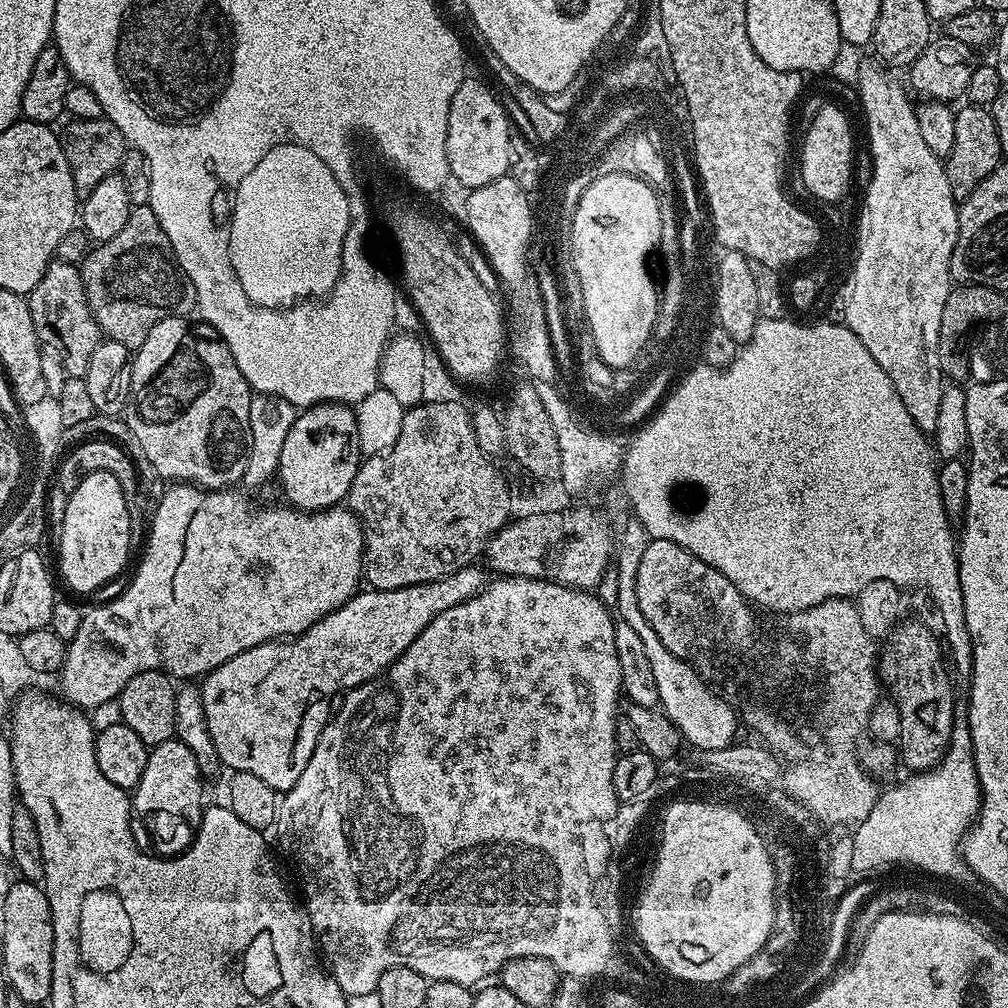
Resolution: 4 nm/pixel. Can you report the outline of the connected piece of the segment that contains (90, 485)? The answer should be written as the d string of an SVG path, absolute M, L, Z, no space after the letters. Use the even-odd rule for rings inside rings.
M106 470L86 474L66 502L60 530L60 572L76 592L96 592L128 564L134 525L118 478Z

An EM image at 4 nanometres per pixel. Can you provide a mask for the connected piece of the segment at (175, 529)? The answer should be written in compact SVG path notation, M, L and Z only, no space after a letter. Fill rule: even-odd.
M176 482L171 486L168 486L168 489L164 492L164 497L162 497L156 504L156 513L154 513L153 516L151 513L150 524L152 520L152 529L148 532L148 545L144 548L144 557L141 558L140 565L137 566L136 573L133 574L132 581L128 584L128 589L126 589L121 596L114 597L109 604L100 604L97 608L87 609L82 618L82 626L78 626L78 634L68 644L68 657L64 660L64 666L58 673L61 692L59 692L59 695L63 697L67 703L74 704L81 710L91 710L98 706L102 706L102 702L110 702L111 700L117 699L120 695L120 691L126 686L126 682L130 682L130 678L134 678L134 674L142 674L143 672L164 672L169 678L175 678L177 681L179 681L178 679L192 680L195 676L197 676L197 678L203 678L207 676L208 673L213 672L218 666L222 666L222 662L230 662L230 658L234 658L238 654L242 654L254 646L258 646L259 644L270 644L279 641L281 638L295 638L301 636L303 632L314 627L326 614L330 614L335 608L342 607L346 601L351 600L357 592L361 591L365 566L364 530L360 527L360 521L357 520L355 512L349 510L347 507L333 506L330 508L321 508L319 510L301 510L295 506L289 506L287 503L281 502L281 504L264 504L259 508L254 501L247 500L247 498L243 496L243 494L245 495L243 491L240 491L241 493L235 492L235 487L232 486L209 490L197 486L195 483L192 483L193 485L184 483L185 482Z

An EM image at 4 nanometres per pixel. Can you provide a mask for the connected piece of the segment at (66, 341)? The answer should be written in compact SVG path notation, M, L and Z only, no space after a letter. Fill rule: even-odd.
M55 258L48 263L46 274L42 278L38 289L38 297L44 303L44 312L64 347L62 363L65 373L68 376L84 377L90 366L90 356L102 342L100 326L92 308L88 305L88 299L84 293L84 279L79 267L74 264L67 264Z

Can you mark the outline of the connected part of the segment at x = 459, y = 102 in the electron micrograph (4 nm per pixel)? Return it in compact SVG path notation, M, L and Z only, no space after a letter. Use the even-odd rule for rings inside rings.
M466 78L462 81L450 102L446 134L446 158L451 179L457 180L464 190L471 190L509 175L513 143L514 137L508 133L508 116L499 98L480 80Z

